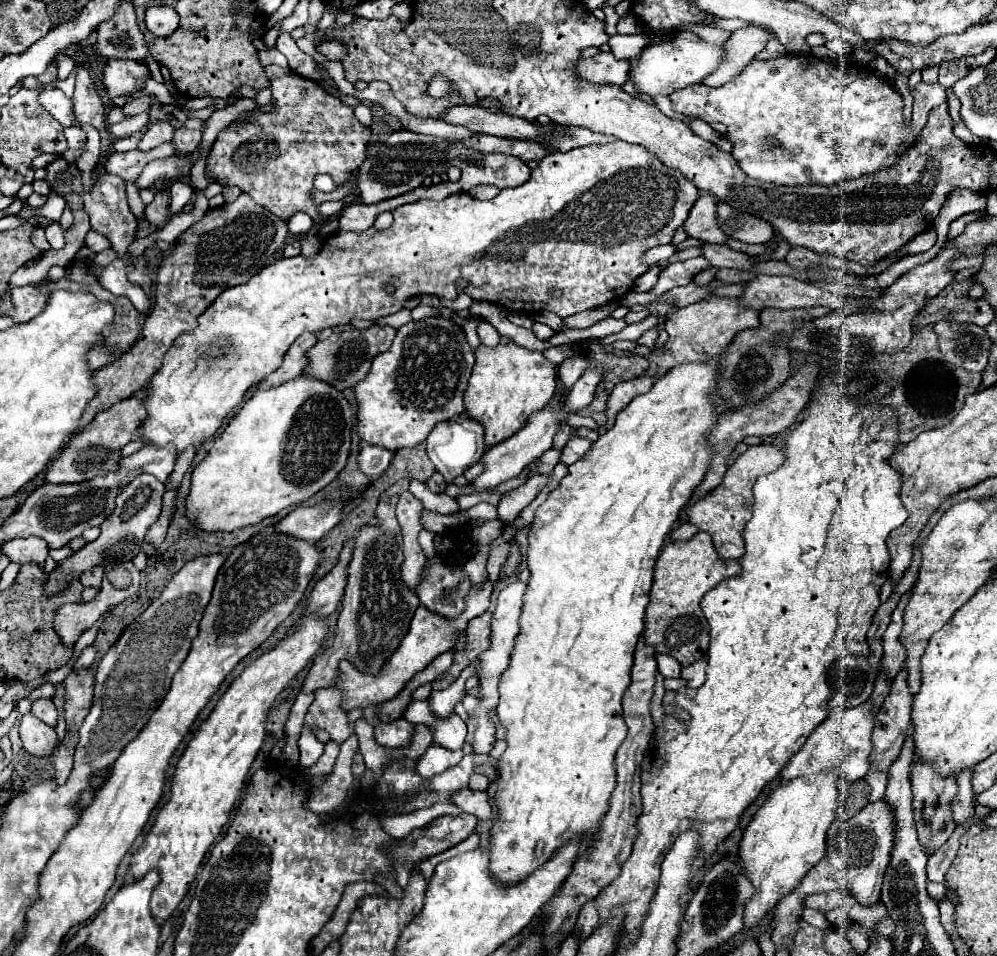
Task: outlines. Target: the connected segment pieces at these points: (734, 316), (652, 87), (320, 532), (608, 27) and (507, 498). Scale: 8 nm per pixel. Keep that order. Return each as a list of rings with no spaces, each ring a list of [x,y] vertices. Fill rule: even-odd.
[[[707,298],[685,308],[679,308],[665,322],[669,340],[665,342],[663,348],[653,348],[649,354],[647,374],[651,374],[651,378],[657,378],[667,374],[671,368],[679,364],[715,360],[723,352],[723,348],[729,346],[737,332],[755,326],[759,326],[759,312],[739,306],[735,298]]]
[[[675,38],[671,42],[661,42],[661,44],[649,44],[641,56],[639,64],[629,70],[629,80],[635,84],[635,90],[639,94],[649,94],[649,96],[669,96],[675,90],[681,90],[685,86],[697,84],[703,78],[707,78],[723,60],[725,56],[725,46],[713,46],[707,44],[705,40],[691,42],[683,38]]]
[[[297,506],[291,510],[283,520],[275,524],[275,534],[287,534],[305,542],[315,544],[321,540],[331,528],[335,528],[341,522],[341,510],[339,508],[327,508],[327,506]]]
[[[603,7],[605,13],[605,32],[609,36],[614,36],[617,34],[617,23],[620,20],[620,16],[616,13],[614,7]]]
[[[531,476],[519,488],[503,494],[499,502],[499,518],[505,522],[513,522],[519,516],[519,512],[525,506],[529,506],[535,500],[535,496],[543,490],[543,486],[547,484],[547,478],[549,476]]]

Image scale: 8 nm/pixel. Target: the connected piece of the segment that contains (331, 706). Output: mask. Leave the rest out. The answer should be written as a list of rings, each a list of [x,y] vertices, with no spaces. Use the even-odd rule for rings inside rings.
[[[321,688],[315,692],[315,700],[305,714],[303,734],[299,738],[301,748],[317,742],[315,730],[327,730],[331,734],[331,740],[337,744],[341,744],[353,734],[353,730],[339,730],[339,722],[347,724],[347,714],[339,708],[339,702],[341,692],[337,688]]]

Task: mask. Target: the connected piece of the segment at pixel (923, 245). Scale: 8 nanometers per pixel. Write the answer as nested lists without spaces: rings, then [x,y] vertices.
[[[929,228],[929,230],[925,230],[925,232],[917,234],[915,238],[911,238],[897,254],[901,254],[901,256],[911,256],[911,254],[927,252],[935,242],[937,242],[937,234],[935,234],[933,228]]]

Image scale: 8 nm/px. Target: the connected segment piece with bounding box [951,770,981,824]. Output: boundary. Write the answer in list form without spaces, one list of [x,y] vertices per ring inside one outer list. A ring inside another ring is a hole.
[[[963,770],[957,774],[957,796],[953,798],[953,804],[951,804],[951,810],[953,810],[953,818],[957,824],[965,824],[969,820],[975,820],[975,824],[981,824],[975,816],[975,794],[971,790],[971,774],[973,770]]]

